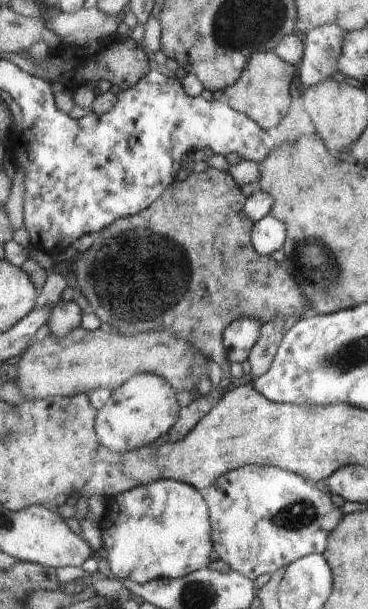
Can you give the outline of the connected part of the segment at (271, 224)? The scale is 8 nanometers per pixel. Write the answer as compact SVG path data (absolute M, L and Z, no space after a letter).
M270 213L263 219L255 222L252 232L252 243L255 251L263 255L271 255L277 249L281 249L286 243L286 225L282 220L274 218Z

